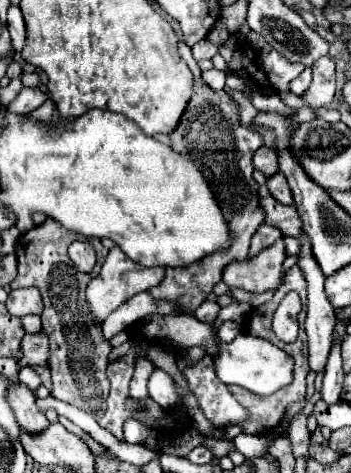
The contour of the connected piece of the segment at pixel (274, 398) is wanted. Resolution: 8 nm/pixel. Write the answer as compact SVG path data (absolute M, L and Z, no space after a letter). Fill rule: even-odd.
M300 329L300 335L298 335L298 339L294 343L288 343L288 345L284 343L282 349L286 353L290 353L294 357L294 363L296 363L294 365L294 381L292 381L292 385L288 385L286 389L280 389L278 393L274 393L270 397L258 397L258 395L250 393L248 389L242 389L242 387L236 387L236 385L230 387L234 391L234 397L238 397L238 403L242 407L246 407L248 413L250 413L250 421L246 421L246 425L240 425L246 433L256 433L258 435L258 433L266 433L268 429L274 429L282 421L286 407L290 403L300 401L300 399L306 397L306 375L308 375L310 367L308 367L308 355L306 355L306 333L304 333L304 329Z

